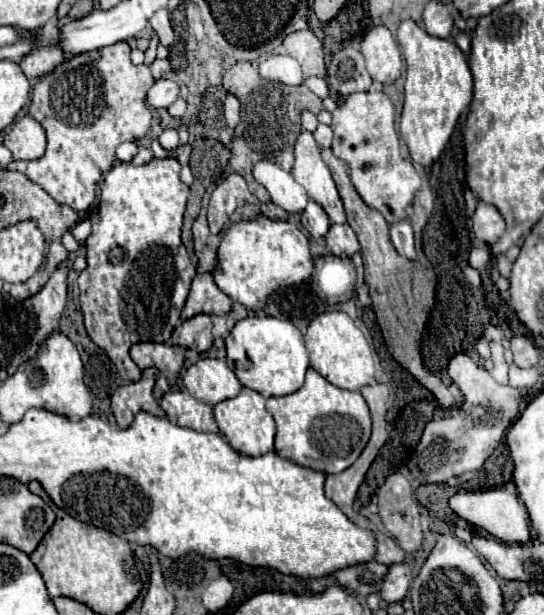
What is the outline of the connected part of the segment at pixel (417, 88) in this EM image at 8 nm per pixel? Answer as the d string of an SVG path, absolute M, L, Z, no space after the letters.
M406 19L406 21L400 23L400 27L398 27L398 43L402 47L402 53L406 57L404 61L408 65L406 85L404 85L406 87L406 101L404 101L398 129L400 153L402 153L402 157L406 161L412 161L414 169L420 175L420 189L414 193L412 203L404 209L404 219L398 219L398 221L408 221L412 225L412 215L414 215L416 205L422 207L422 211L428 215L428 219L433 211L436 196L427 178L428 168L440 157L440 153L448 145L450 135L452 135L452 131L454 131L454 127L458 123L458 117L460 117L462 109L466 109L470 105L470 101L472 101L472 73L470 73L470 67L466 63L464 53L458 49L458 45L452 39L432 37L418 23L414 23L412 19Z

